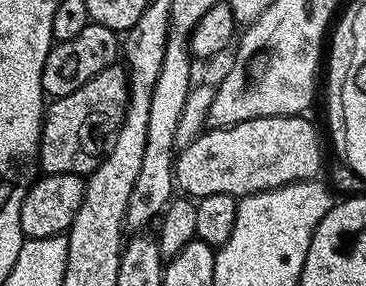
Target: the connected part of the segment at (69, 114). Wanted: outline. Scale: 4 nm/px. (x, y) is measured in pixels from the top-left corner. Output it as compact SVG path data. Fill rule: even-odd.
M97 77L92 79L82 89L74 89L74 93L53 98L47 104L44 113L44 123L40 127L40 158L38 167L45 175L78 175L87 177L92 174L94 169L98 169L102 158L102 147L100 151L100 115L96 110L104 111L107 107L123 108L126 103L126 95L116 83L109 87L104 87L105 80Z

